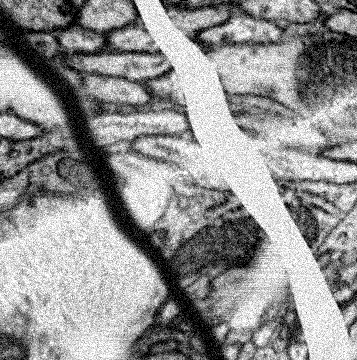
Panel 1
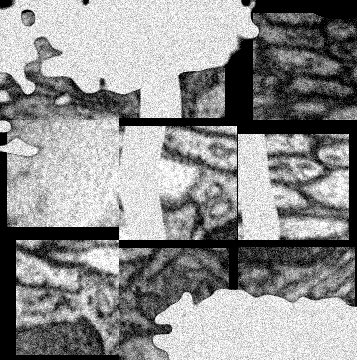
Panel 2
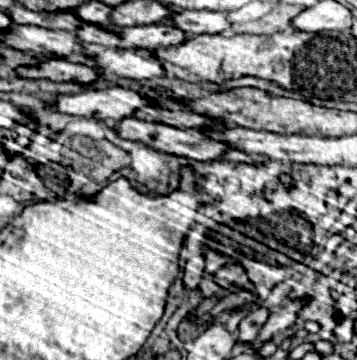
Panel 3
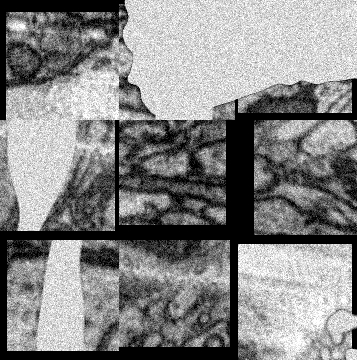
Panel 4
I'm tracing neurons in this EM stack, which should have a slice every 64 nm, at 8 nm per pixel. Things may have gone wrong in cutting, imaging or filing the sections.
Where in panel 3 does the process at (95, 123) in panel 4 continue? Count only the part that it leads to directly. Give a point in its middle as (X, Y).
(195, 268)

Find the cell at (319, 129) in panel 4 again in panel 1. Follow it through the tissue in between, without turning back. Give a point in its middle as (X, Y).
(354, 25)

